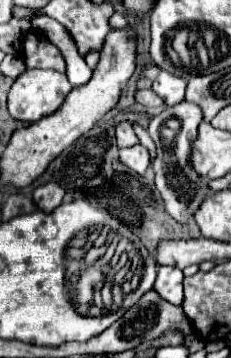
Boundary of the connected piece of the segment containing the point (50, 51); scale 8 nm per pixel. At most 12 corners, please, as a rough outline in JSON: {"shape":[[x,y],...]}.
{"shape":[[29,31],[21,41],[27,69],[65,73],[65,57],[55,45]]}

